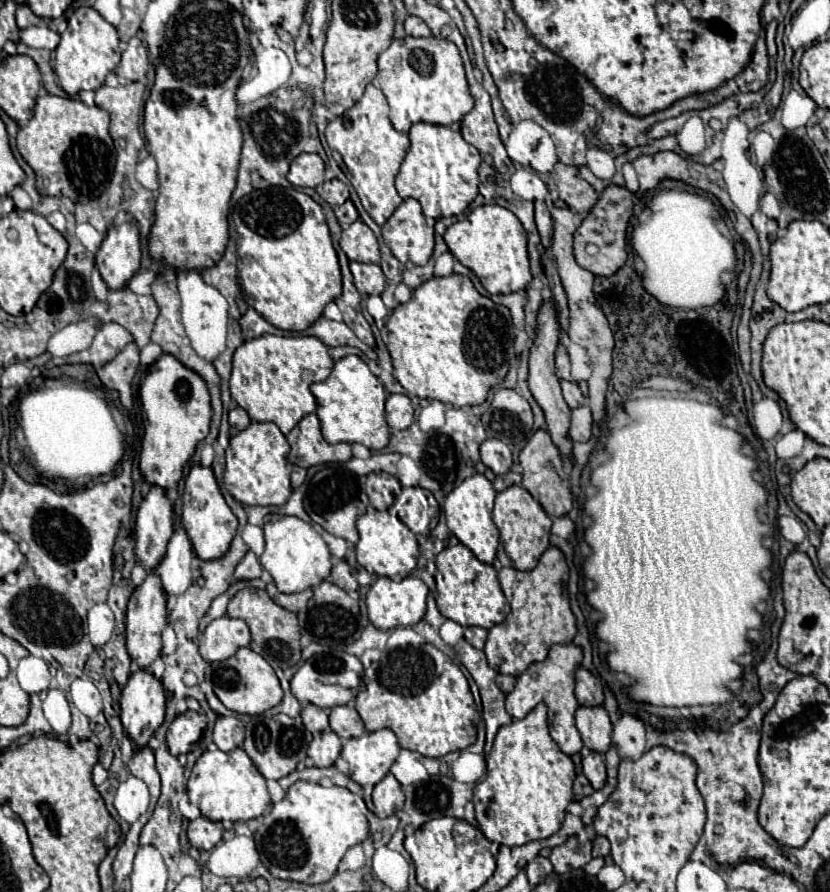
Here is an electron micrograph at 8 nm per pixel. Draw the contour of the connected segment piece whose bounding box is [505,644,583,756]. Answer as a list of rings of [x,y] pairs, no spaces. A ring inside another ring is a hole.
[[[557,644],[551,646],[547,660],[531,664],[519,678],[515,684],[515,690],[511,694],[507,694],[505,700],[505,708],[507,714],[511,718],[525,718],[527,712],[531,708],[535,708],[537,704],[545,704],[549,708],[549,724],[551,724],[551,738],[555,740],[555,744],[559,746],[561,752],[565,752],[567,756],[581,752],[583,742],[579,738],[579,732],[575,728],[575,720],[573,714],[577,710],[577,700],[573,694],[575,688],[575,668],[581,664],[581,648],[577,648],[575,644]]]

